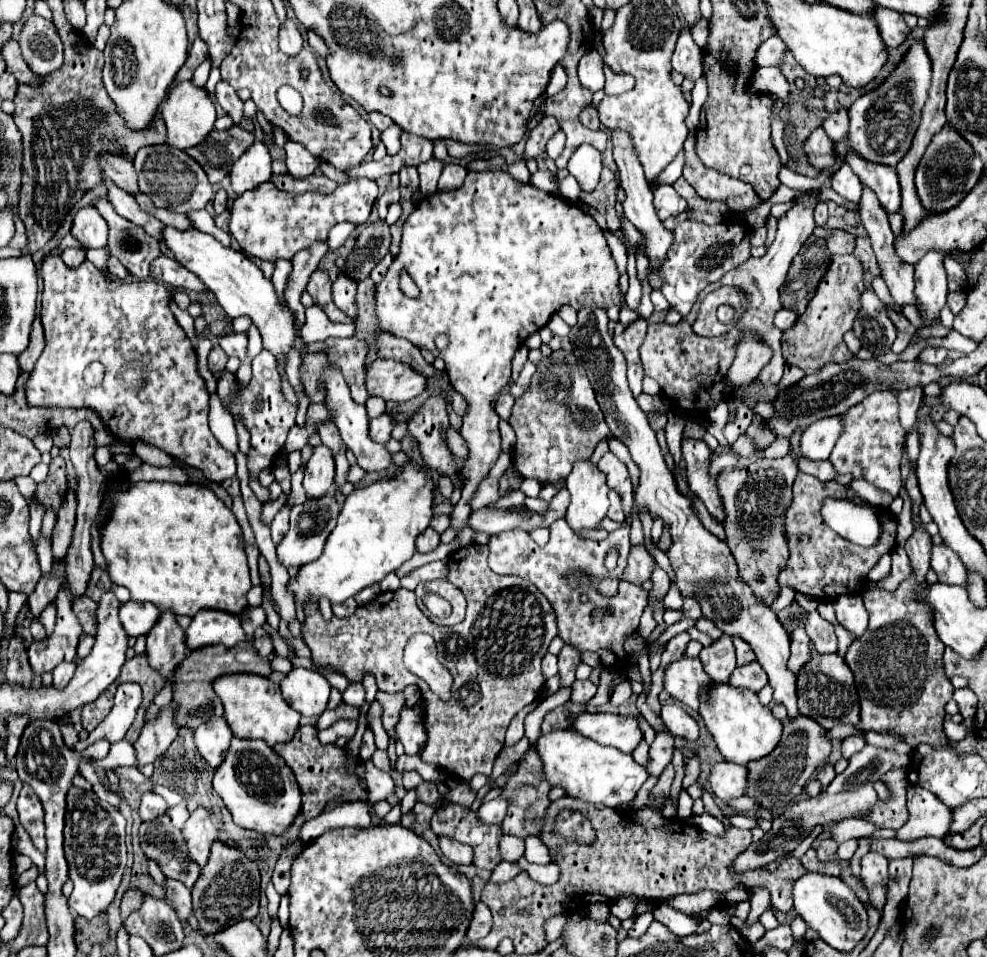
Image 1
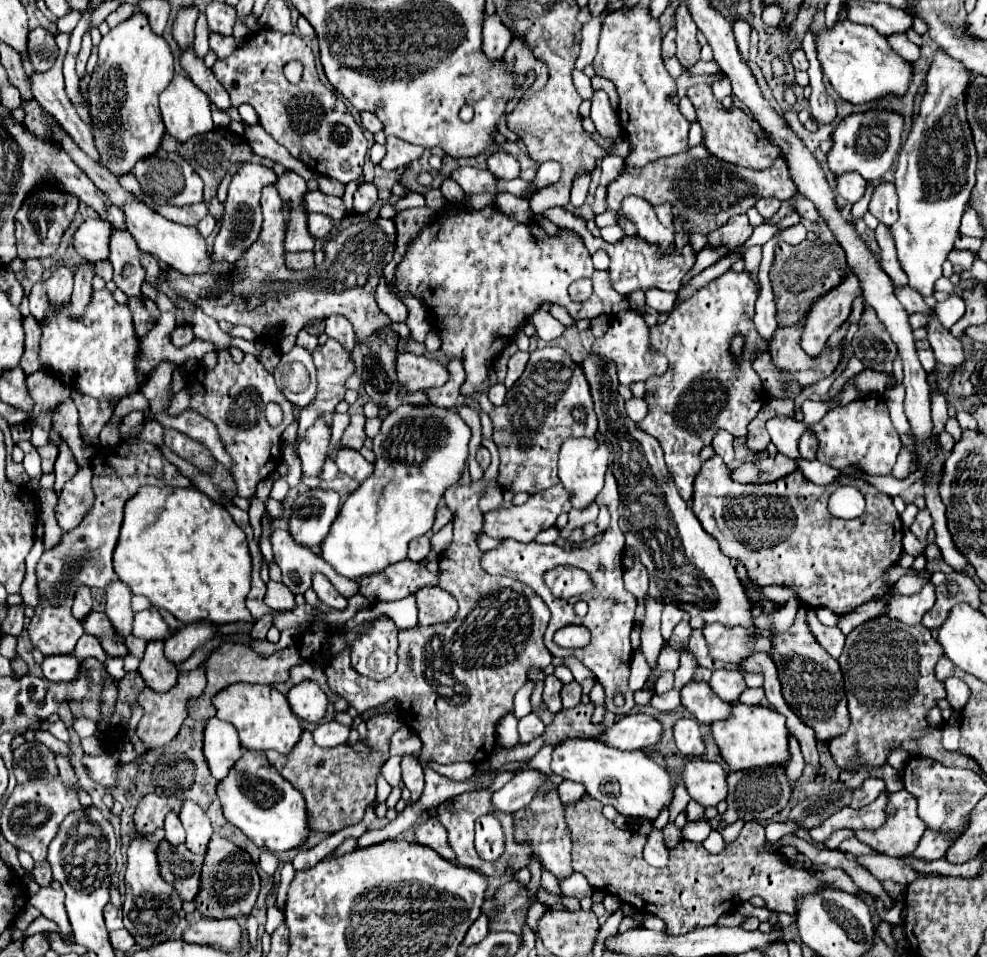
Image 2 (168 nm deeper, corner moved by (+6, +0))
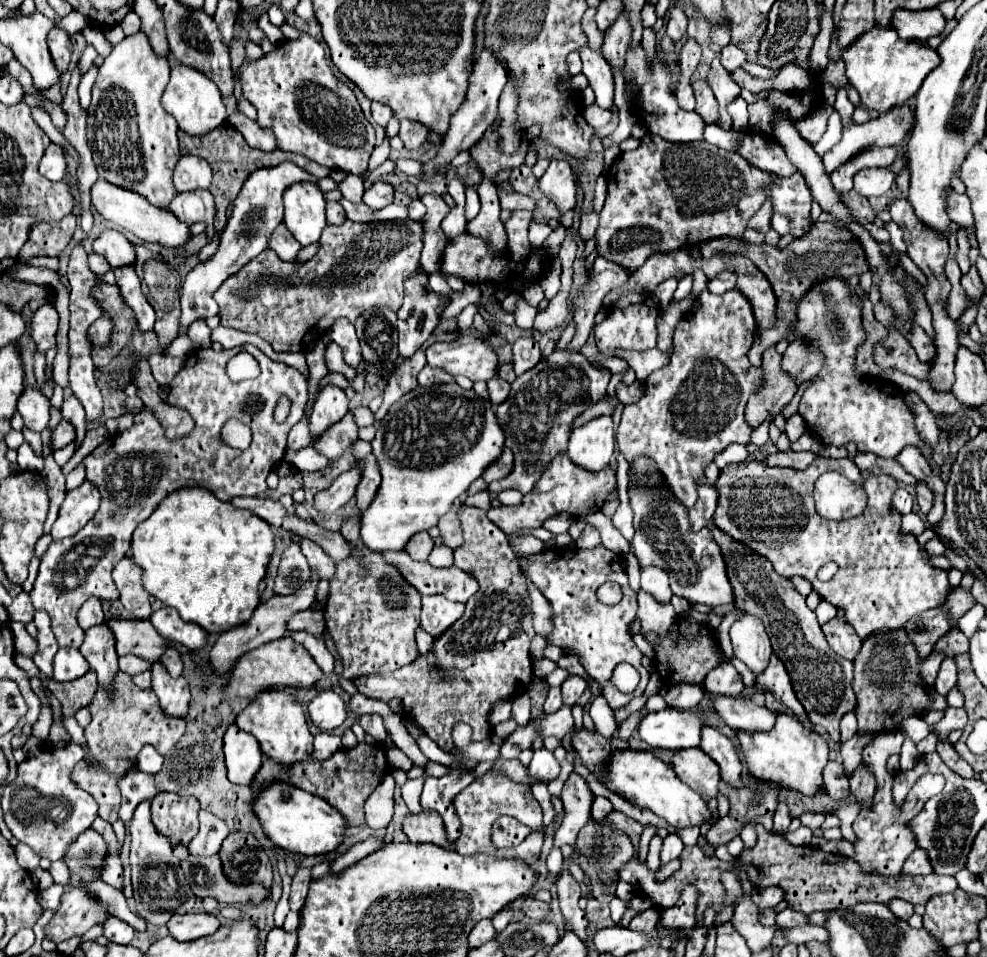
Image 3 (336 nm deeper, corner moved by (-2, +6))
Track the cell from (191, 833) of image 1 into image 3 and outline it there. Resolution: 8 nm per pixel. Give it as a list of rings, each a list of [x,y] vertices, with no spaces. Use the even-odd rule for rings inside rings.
[[[200,810],[200,832],[188,844],[188,852],[200,856],[212,856],[220,850],[226,836],[228,826],[224,824],[224,820],[220,820],[208,810]]]

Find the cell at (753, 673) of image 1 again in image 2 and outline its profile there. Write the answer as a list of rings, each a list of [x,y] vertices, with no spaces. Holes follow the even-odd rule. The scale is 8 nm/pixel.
[[[714,670],[712,678],[710,678],[710,688],[724,702],[732,704],[746,690],[746,682],[744,682],[744,676],[738,670]]]

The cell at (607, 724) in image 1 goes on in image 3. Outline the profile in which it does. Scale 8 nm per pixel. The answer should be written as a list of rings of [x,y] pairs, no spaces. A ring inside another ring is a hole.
[[[664,708],[660,712],[650,712],[640,720],[638,734],[640,740],[652,748],[696,748],[700,744],[700,726],[702,722],[696,714],[686,710]]]

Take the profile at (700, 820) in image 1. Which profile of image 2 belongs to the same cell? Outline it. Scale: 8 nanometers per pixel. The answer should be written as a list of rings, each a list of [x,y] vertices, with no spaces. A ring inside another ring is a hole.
[[[712,830],[712,832],[710,832],[710,836],[702,842],[702,846],[704,846],[708,852],[712,852],[712,854],[720,854],[720,852],[724,850],[726,842],[724,842],[724,838],[722,838],[722,834],[720,834],[720,832]]]

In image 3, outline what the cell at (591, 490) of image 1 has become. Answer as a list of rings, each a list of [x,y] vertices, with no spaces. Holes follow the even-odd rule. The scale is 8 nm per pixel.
[[[598,416],[576,430],[568,440],[570,460],[590,472],[608,468],[616,454],[616,434],[610,416]]]

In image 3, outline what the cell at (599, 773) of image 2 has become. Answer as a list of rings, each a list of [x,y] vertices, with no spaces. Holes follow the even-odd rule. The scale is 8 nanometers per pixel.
[[[634,748],[612,750],[610,756],[606,758],[600,782],[614,794],[620,794],[628,804],[648,808],[674,828],[700,826],[706,820],[714,820],[712,814],[708,812],[706,800],[702,800],[700,794],[696,794],[690,786],[686,786],[680,778],[676,778],[674,770],[666,762],[662,762],[652,750],[634,750]]]

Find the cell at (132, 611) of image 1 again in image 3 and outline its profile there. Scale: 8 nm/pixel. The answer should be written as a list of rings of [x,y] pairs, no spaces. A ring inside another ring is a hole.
[[[160,608],[150,616],[152,626],[158,630],[160,636],[164,636],[166,640],[186,646],[190,650],[198,650],[206,644],[208,632],[204,632],[200,626],[192,624],[192,622],[184,622],[180,618],[180,614],[176,614],[176,610],[172,608]]]

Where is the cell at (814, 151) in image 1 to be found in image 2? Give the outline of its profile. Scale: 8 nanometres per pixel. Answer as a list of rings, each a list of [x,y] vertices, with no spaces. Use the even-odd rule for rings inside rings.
[[[698,144],[676,156],[654,160],[644,168],[632,168],[626,164],[622,176],[608,184],[606,210],[618,216],[618,226],[622,228],[624,236],[638,236],[636,226],[622,212],[622,200],[626,196],[638,196],[652,206],[668,202],[672,204],[672,222],[676,230],[692,232],[692,228],[696,228],[696,232],[710,234],[724,226],[732,216],[746,214],[748,208],[752,208],[760,198],[774,196],[778,200],[788,200],[794,194],[796,186],[788,176],[784,158],[778,156],[772,168],[756,172],[752,168],[740,168],[724,160],[716,160],[716,156],[712,156],[704,144]]]

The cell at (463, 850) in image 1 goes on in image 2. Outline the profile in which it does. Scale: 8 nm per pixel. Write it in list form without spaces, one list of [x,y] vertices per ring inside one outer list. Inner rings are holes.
[[[428,818],[426,822],[418,824],[414,828],[414,836],[416,836],[416,844],[422,844],[422,846],[428,846],[432,850],[436,850],[444,860],[450,860],[450,862],[456,862],[456,856],[446,840],[446,832],[444,832],[444,826],[436,820],[436,818]]]

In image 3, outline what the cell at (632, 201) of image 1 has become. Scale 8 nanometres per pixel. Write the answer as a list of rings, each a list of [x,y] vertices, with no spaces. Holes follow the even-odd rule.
[[[590,48],[580,50],[580,58],[584,64],[584,74],[590,80],[590,88],[596,94],[596,104],[602,108],[612,108],[614,104],[614,78],[610,72],[608,62],[600,52]]]

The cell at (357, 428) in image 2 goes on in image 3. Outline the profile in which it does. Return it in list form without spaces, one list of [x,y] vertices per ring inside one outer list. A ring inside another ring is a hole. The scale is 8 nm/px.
[[[348,412],[336,426],[332,426],[332,430],[326,430],[326,434],[322,434],[322,438],[314,442],[314,448],[326,458],[334,460],[350,452],[356,440],[358,440],[358,424],[354,422],[354,416]]]

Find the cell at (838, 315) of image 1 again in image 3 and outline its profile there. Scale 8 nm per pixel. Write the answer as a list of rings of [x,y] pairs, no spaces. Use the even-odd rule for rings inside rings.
[[[772,345],[763,354],[764,390],[760,390],[760,398],[752,398],[748,402],[748,422],[760,426],[768,416],[776,416],[796,394],[796,380],[780,370],[782,354],[778,354]]]

